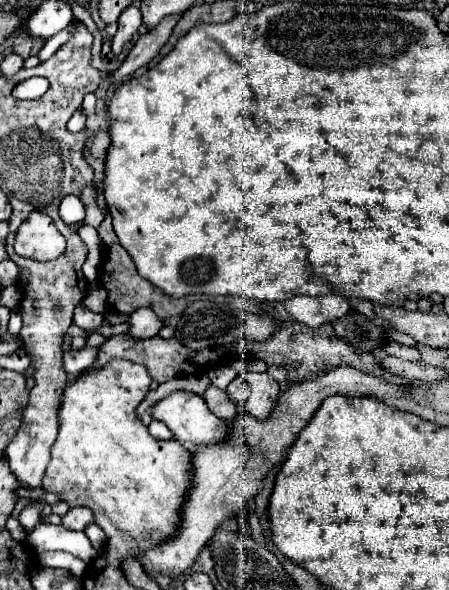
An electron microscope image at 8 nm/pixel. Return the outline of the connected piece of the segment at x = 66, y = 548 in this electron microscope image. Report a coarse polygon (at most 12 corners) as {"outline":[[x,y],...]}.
{"outline":[[40,522],[28,534],[36,554],[62,550],[90,564],[98,556],[84,532]]}

